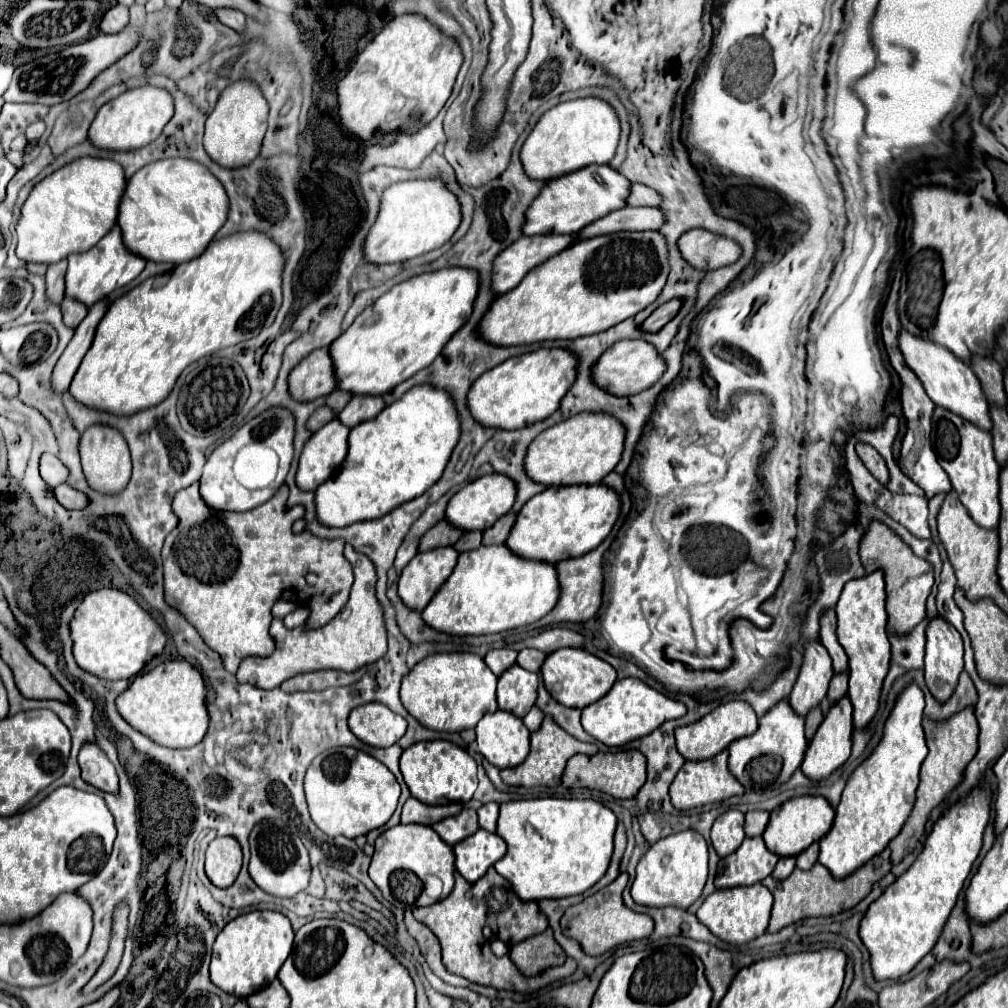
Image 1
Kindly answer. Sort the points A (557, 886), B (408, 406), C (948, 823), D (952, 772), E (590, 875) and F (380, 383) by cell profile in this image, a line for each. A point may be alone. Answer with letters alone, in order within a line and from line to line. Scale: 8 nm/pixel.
A E
B
C
D
F

